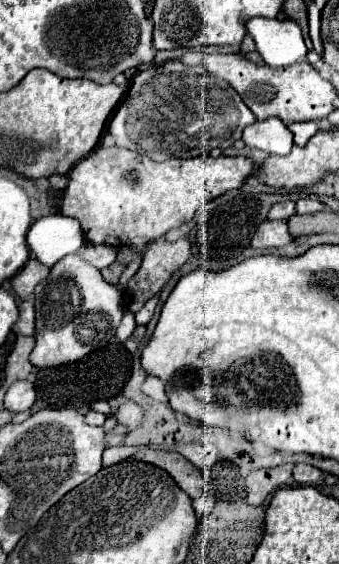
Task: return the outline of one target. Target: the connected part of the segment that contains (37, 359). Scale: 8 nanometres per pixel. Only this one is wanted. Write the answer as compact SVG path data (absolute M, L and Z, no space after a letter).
M79 254L61 258L47 280L35 288L35 312L37 332L35 348L31 352L33 366L51 368L59 364L77 362L97 348L103 348L113 336L123 316L121 292L107 284L99 270L87 266Z

